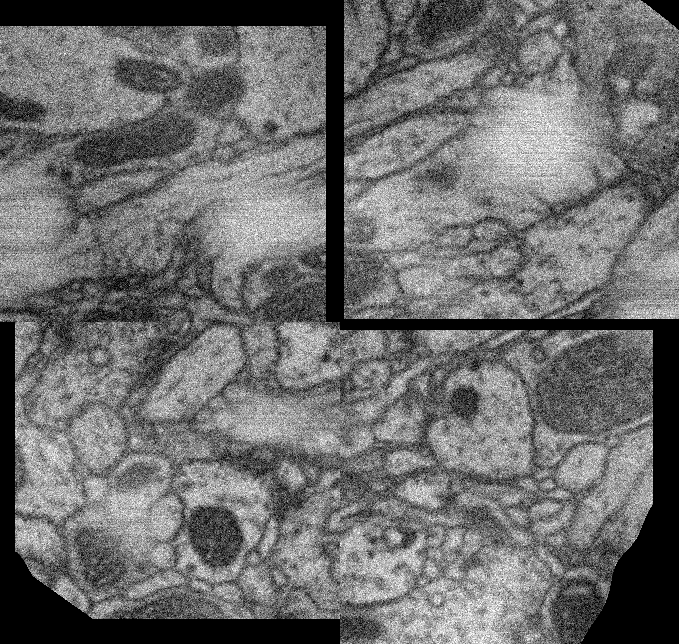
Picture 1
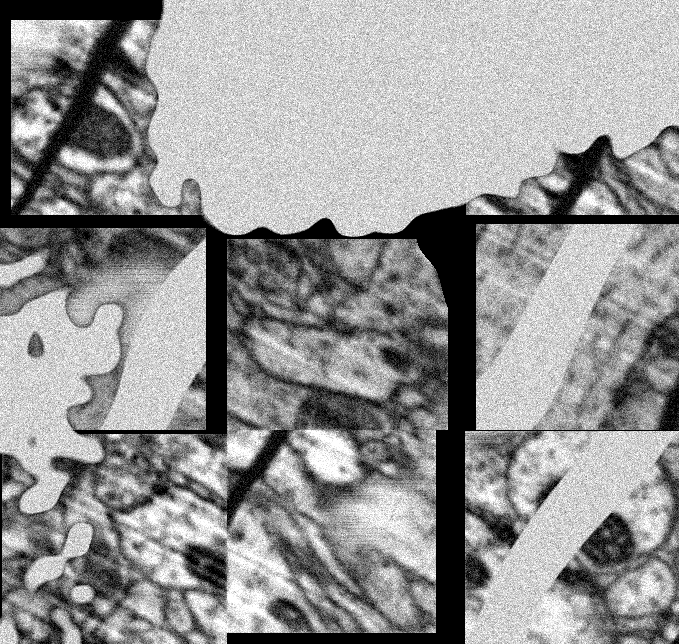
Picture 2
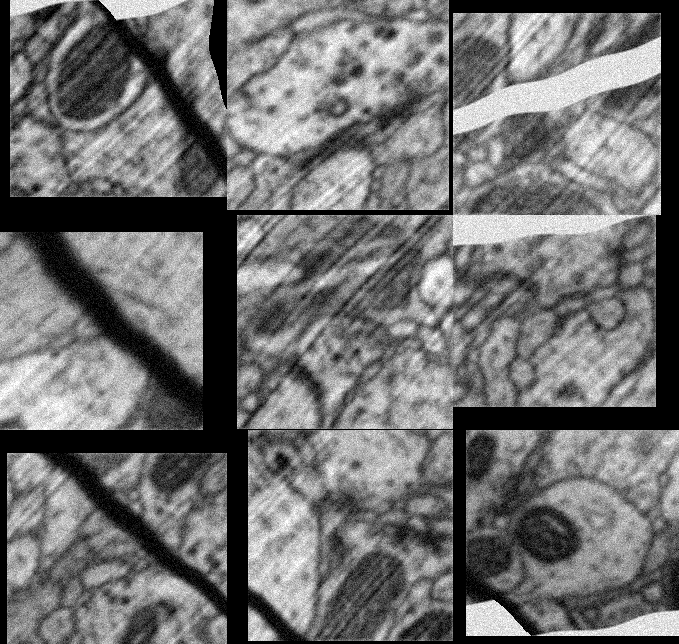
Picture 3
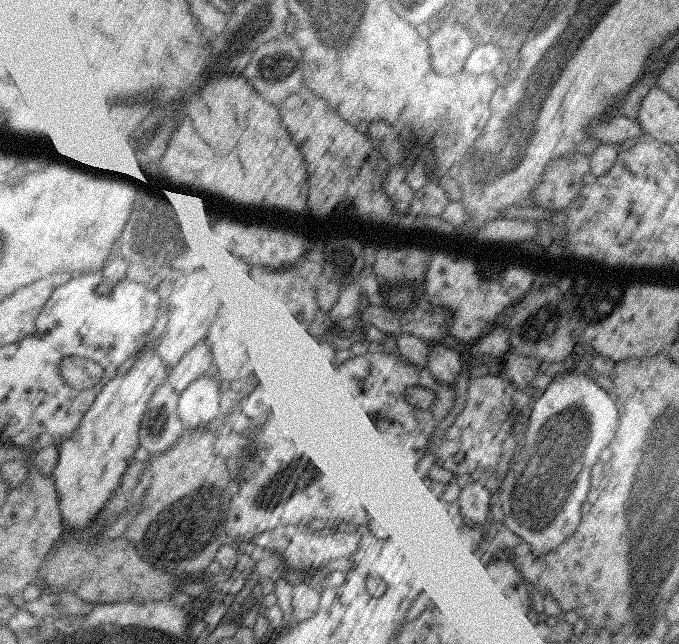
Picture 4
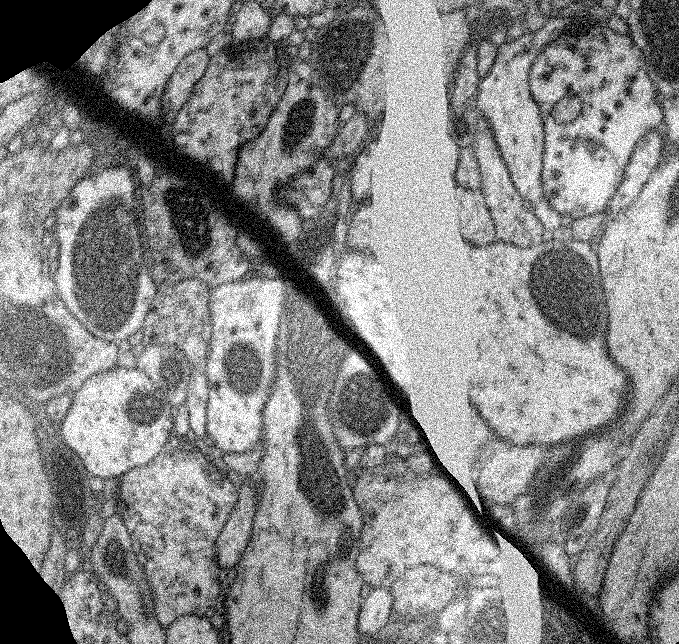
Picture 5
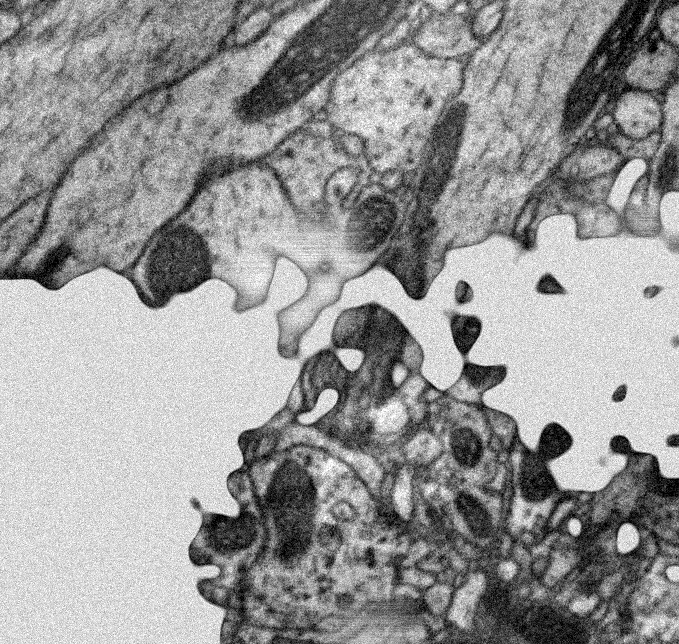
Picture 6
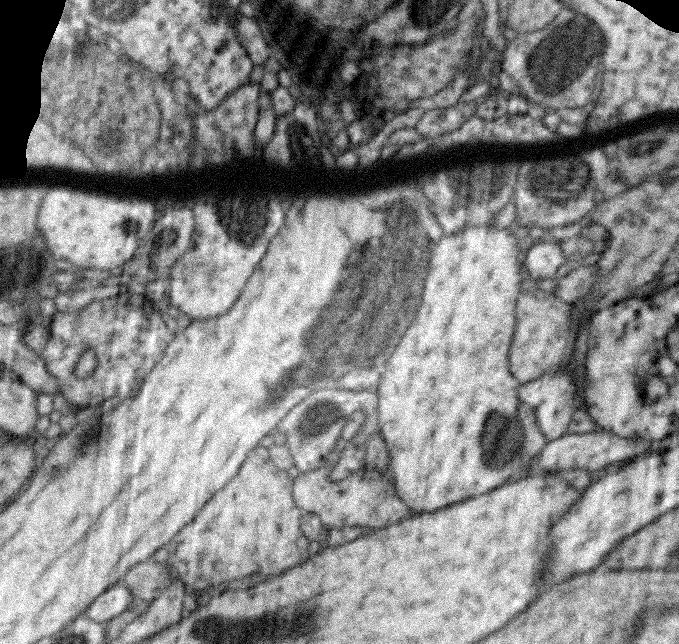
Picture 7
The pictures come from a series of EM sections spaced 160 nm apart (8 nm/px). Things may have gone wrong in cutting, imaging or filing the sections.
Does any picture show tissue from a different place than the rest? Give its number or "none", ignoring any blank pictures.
none

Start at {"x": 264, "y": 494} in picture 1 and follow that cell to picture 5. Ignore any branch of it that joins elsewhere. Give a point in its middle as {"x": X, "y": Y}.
{"x": 171, "y": 20}

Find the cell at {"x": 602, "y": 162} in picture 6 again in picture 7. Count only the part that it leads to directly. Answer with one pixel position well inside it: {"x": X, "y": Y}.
{"x": 6, "y": 341}

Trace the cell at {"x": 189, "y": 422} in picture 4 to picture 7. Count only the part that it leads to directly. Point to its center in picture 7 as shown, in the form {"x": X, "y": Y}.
{"x": 541, "y": 260}

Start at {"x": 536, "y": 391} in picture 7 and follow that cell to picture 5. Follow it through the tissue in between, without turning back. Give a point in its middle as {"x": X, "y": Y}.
{"x": 505, "y": 104}

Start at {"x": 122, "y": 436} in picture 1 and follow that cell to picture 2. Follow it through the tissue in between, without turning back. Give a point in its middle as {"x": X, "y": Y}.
{"x": 354, "y": 243}

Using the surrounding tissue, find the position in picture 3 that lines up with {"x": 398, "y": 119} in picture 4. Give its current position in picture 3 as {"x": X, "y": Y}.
{"x": 411, "y": 505}

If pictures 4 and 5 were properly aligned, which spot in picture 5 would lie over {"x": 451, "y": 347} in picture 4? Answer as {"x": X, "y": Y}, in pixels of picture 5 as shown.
{"x": 265, "y": 283}

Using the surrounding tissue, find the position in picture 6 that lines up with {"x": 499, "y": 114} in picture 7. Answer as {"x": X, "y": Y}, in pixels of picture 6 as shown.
{"x": 317, "y": 631}

